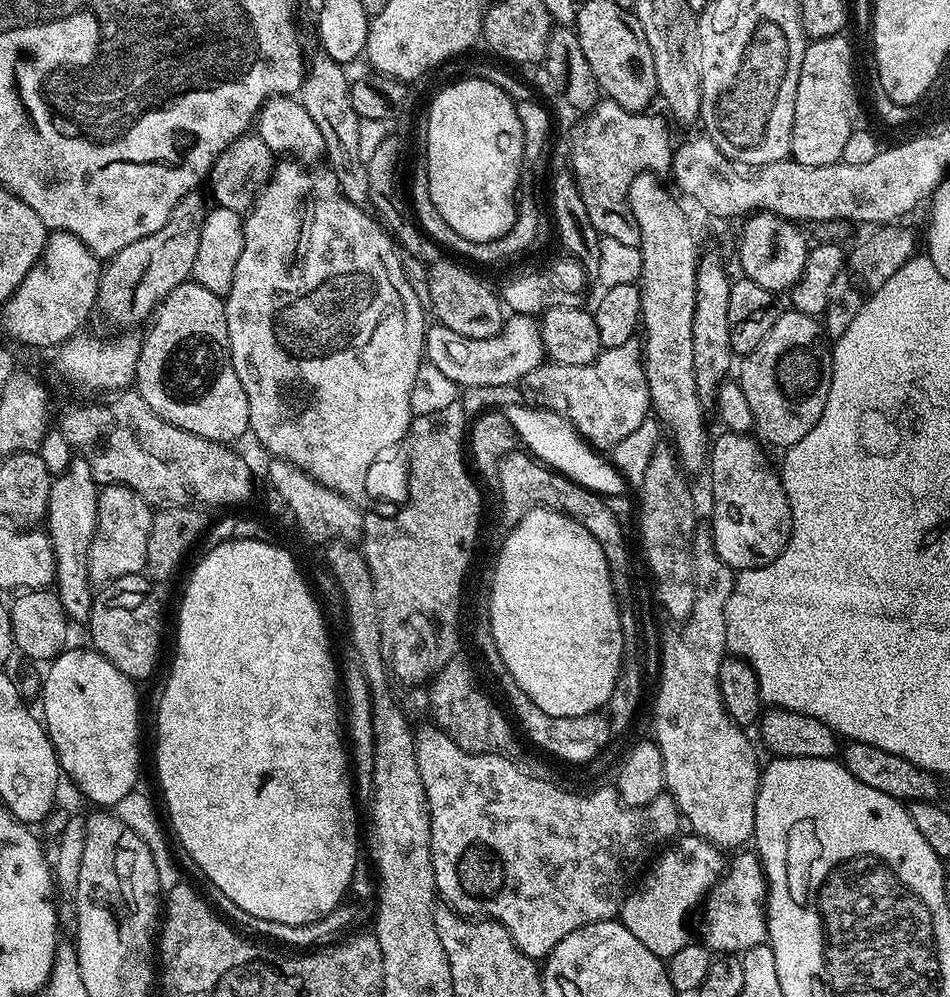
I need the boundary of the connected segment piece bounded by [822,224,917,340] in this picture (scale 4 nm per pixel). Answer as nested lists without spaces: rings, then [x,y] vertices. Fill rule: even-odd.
[[[898,224],[881,225],[871,231],[874,233],[852,250],[849,249],[844,266],[839,270],[829,288],[829,304],[822,315],[825,333],[831,339],[837,340],[846,332],[846,327],[850,326],[850,322],[854,320],[858,310],[864,304],[864,296],[880,290],[887,279],[892,278],[915,255],[917,248],[913,232],[906,228],[901,229],[900,226]]]

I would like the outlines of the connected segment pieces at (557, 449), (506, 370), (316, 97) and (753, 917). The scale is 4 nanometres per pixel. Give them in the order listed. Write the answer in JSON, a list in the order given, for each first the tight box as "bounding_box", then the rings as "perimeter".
[{"bounding_box":[504,403,628,498],"perimeter":[[[522,403],[504,408],[507,420],[514,426],[517,437],[523,445],[526,444],[524,446],[531,455],[541,463],[555,469],[556,472],[562,473],[584,488],[606,498],[625,493],[628,484],[620,471],[607,457],[602,458],[603,455],[592,448],[564,416],[548,409],[531,407],[528,408],[525,403]]]},{"bounding_box":[424,313,546,388],"perimeter":[[[520,313],[509,315],[499,333],[484,339],[464,337],[444,324],[431,323],[425,329],[424,350],[425,359],[460,388],[515,385],[546,358],[539,321]]]},{"bounding_box":[298,51,370,208],"perimeter":[[[315,51],[310,52],[307,57],[305,78],[300,84],[298,99],[322,133],[326,164],[329,171],[338,179],[339,188],[350,202],[364,208],[370,202],[369,172],[367,163],[360,158],[360,119],[353,110],[353,103],[350,102],[351,83],[349,77],[346,78],[347,71],[343,65],[324,56],[321,51]]]},{"bounding_box":[702,850,768,954],"perimeter":[[[740,850],[733,856],[736,857],[727,861],[720,879],[716,881],[702,908],[702,913],[704,912],[702,940],[716,954],[742,954],[750,946],[765,943],[768,938],[766,919],[768,880],[764,876],[760,857],[752,850]]]}]

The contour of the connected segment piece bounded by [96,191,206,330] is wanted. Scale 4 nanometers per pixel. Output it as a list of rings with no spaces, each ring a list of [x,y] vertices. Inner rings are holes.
[[[199,191],[186,194],[186,198],[174,206],[162,230],[154,230],[154,234],[146,234],[146,238],[130,242],[126,250],[118,250],[118,254],[103,265],[96,308],[110,323],[120,327],[117,329],[132,330],[135,324],[142,323],[144,319],[147,321],[170,294],[170,290],[191,277],[206,211],[206,203],[200,195]]]

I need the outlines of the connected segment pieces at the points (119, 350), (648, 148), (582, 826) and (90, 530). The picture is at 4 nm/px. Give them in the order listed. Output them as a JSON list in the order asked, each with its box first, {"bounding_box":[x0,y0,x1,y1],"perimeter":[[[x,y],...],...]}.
[{"bounding_box":[56,334,142,394],"perimeter":[[[77,334],[71,336],[59,345],[56,356],[56,368],[72,384],[85,388],[88,392],[108,392],[116,394],[127,389],[135,381],[136,367],[140,357],[140,346],[142,343],[139,335],[116,334],[109,340],[99,340],[96,336],[83,336]]]},{"bounding_box":[567,98,674,246],"perimeter":[[[607,98],[601,99],[600,103],[593,106],[589,112],[583,113],[579,117],[580,121],[572,128],[572,137],[568,140],[568,164],[567,167],[572,173],[572,177],[578,186],[578,194],[582,198],[582,206],[586,206],[586,214],[590,214],[590,222],[594,226],[594,230],[599,232],[601,236],[606,238],[614,238],[617,242],[623,242],[626,246],[637,246],[640,243],[640,231],[636,228],[636,221],[632,219],[632,211],[628,209],[628,191],[634,182],[634,178],[638,178],[643,172],[651,172],[653,174],[664,174],[671,169],[672,153],[674,151],[674,139],[668,134],[668,126],[660,116],[652,116],[648,112],[627,112],[622,110],[622,106],[618,106],[618,102]]]},{"bounding_box":[415,726,682,961],"perimeter":[[[439,726],[424,728],[421,732],[419,729],[415,737],[418,774],[422,774],[422,786],[426,790],[426,802],[430,814],[432,865],[436,875],[436,891],[439,899],[447,907],[459,912],[461,916],[497,920],[511,934],[512,941],[522,950],[522,954],[526,954],[531,960],[543,961],[554,950],[554,946],[558,946],[558,942],[566,938],[566,934],[574,934],[574,930],[582,926],[619,917],[620,905],[624,903],[624,898],[630,891],[630,885],[633,883],[632,875],[639,870],[640,863],[648,855],[651,857],[661,846],[667,845],[681,831],[679,830],[680,824],[682,828],[680,807],[667,794],[661,794],[641,808],[629,808],[620,801],[620,793],[615,787],[596,788],[593,792],[567,792],[566,789],[559,788],[558,785],[551,784],[540,776],[531,776],[530,773],[523,772],[514,761],[507,760],[509,758],[507,755],[494,752],[467,752],[452,740],[444,728]]]},{"bounding_box":[46,454,100,621],"perimeter":[[[79,454],[73,455],[70,466],[65,472],[59,473],[59,475],[53,479],[52,485],[50,486],[46,531],[48,536],[52,539],[52,549],[56,555],[56,578],[54,581],[54,591],[57,598],[62,602],[62,606],[68,611],[68,615],[73,621],[87,621],[90,610],[92,609],[94,585],[90,578],[90,574],[88,573],[88,555],[90,554],[90,546],[96,537],[99,497],[100,488],[96,483],[94,474],[91,473],[90,464],[84,456]]]}]

